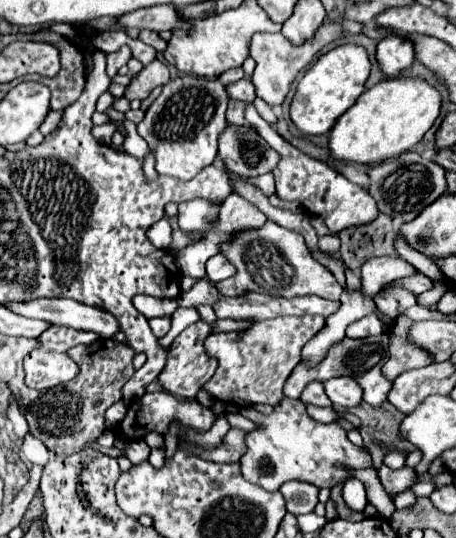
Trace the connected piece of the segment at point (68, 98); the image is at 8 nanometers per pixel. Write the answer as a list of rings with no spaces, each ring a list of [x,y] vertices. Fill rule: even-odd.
[[[40,29],[36,33],[22,33],[24,39],[28,41],[50,41],[60,47],[62,53],[62,71],[58,73],[56,79],[46,79],[40,75],[28,75],[32,81],[40,81],[46,87],[50,87],[52,97],[50,97],[50,109],[52,111],[64,111],[68,105],[72,105],[84,91],[86,85],[86,61],[82,49],[78,49],[74,43],[70,43],[66,37],[52,33],[48,29]]]

